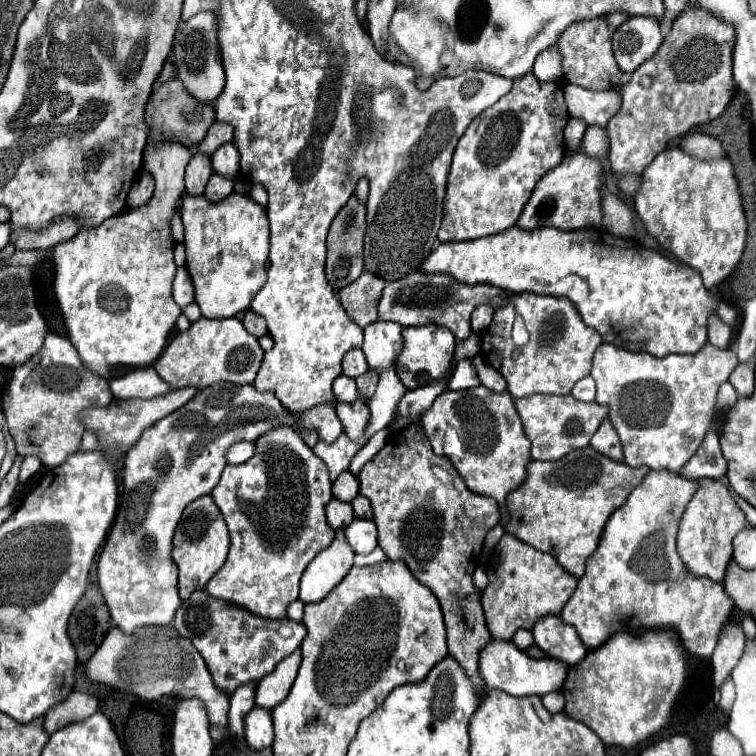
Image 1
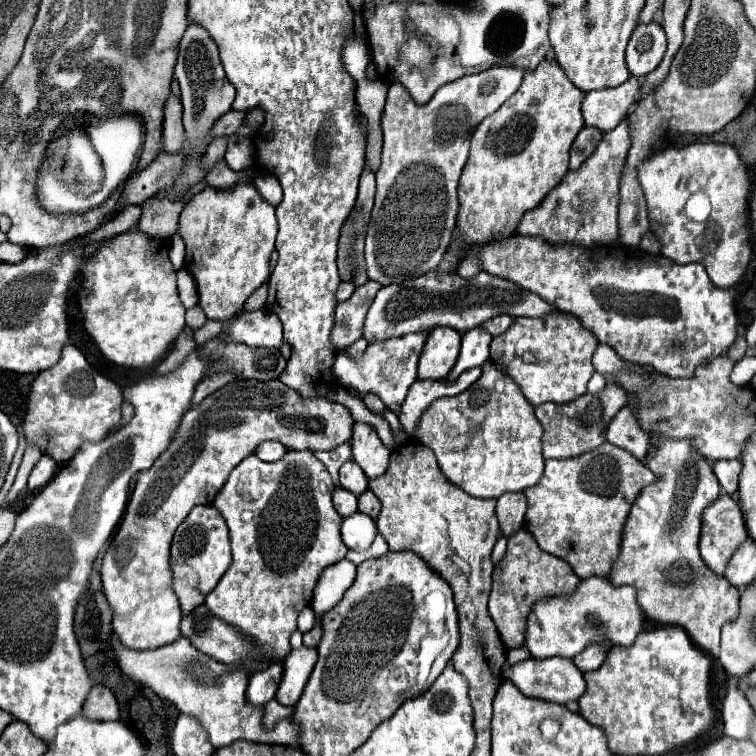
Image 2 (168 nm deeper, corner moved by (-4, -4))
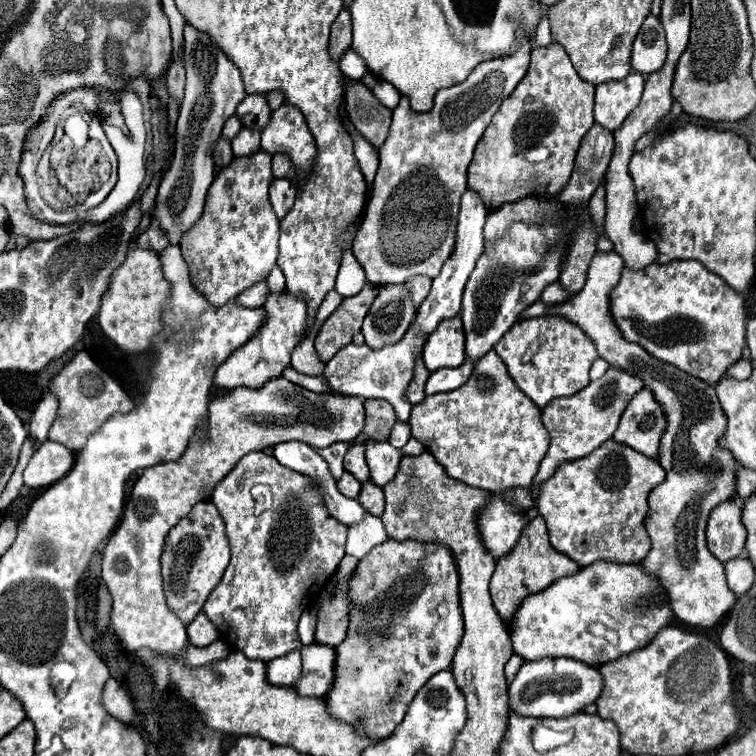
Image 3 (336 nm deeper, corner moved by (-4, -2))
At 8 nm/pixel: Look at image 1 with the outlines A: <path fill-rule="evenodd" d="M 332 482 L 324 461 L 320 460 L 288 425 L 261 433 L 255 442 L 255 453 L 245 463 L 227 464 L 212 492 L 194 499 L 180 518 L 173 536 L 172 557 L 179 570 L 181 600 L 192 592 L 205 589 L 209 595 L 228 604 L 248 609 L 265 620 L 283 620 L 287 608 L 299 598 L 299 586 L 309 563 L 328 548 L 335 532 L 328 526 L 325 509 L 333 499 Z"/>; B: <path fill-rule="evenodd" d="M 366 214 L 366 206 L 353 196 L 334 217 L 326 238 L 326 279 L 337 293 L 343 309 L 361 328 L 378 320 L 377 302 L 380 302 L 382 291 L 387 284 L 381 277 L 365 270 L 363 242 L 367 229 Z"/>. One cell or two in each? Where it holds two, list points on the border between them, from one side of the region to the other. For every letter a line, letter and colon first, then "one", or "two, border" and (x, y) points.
A: two, border (209, 494), (225, 520), (230, 543), (225, 561), (207, 581), (205, 588)
B: two, border (364, 269), (350, 284), (336, 292)

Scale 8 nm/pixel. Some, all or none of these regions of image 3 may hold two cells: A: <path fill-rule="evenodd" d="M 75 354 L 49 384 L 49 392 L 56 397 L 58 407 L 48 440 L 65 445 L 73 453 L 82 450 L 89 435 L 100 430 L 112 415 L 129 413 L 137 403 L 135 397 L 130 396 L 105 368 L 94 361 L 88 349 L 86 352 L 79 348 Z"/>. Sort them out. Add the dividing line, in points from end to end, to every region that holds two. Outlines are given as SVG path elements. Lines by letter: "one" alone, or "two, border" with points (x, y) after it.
A: one

